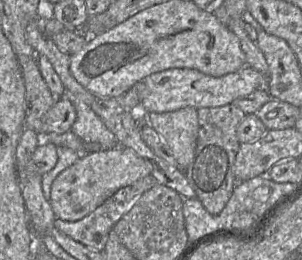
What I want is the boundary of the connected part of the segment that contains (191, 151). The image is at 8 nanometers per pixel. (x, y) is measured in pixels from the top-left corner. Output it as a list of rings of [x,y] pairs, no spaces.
[[[185,107],[172,112],[151,112],[147,115],[147,121],[165,140],[177,166],[187,170],[193,162],[197,146],[197,109]]]

